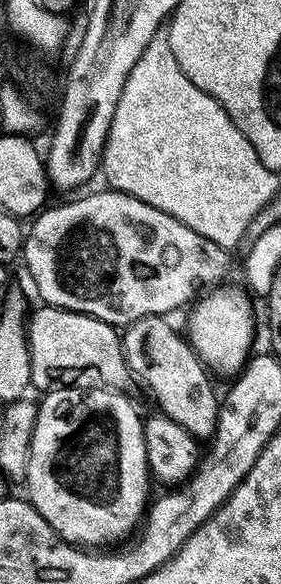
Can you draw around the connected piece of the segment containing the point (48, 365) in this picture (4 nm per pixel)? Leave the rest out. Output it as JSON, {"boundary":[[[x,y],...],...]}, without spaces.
{"boundary":[[[50,307],[37,308],[27,326],[28,347],[32,355],[32,386],[37,390],[56,388],[63,373],[92,373],[100,386],[116,391],[132,384],[133,374],[127,365],[120,330],[87,314],[70,313]]]}

